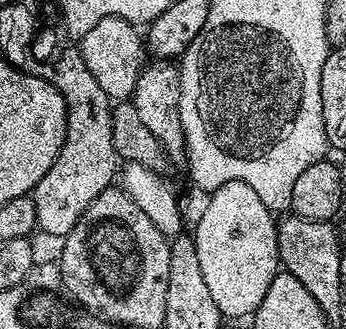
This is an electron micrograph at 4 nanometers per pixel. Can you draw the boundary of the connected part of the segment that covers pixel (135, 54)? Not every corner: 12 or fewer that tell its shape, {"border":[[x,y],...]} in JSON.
{"border":[[103,16],[79,37],[113,102],[132,95],[146,48],[137,25]]}

